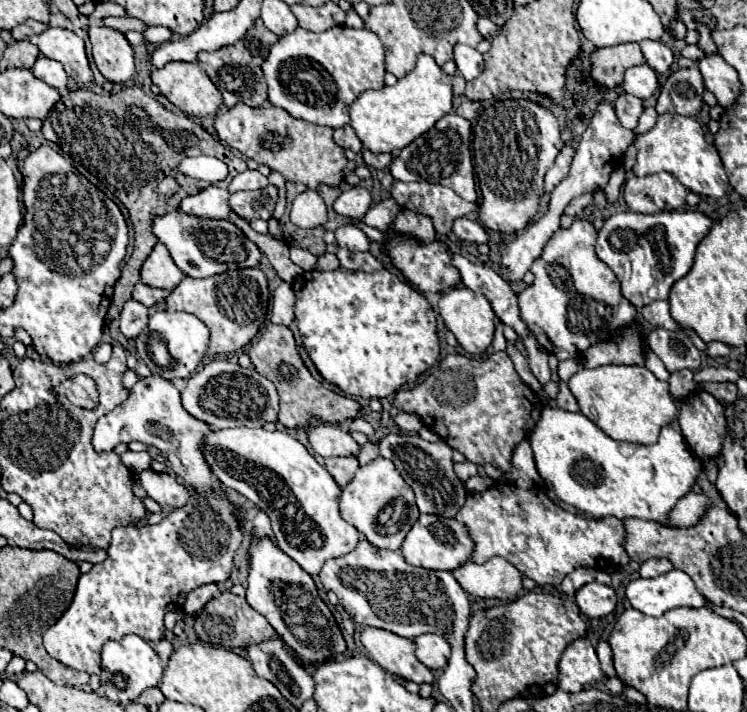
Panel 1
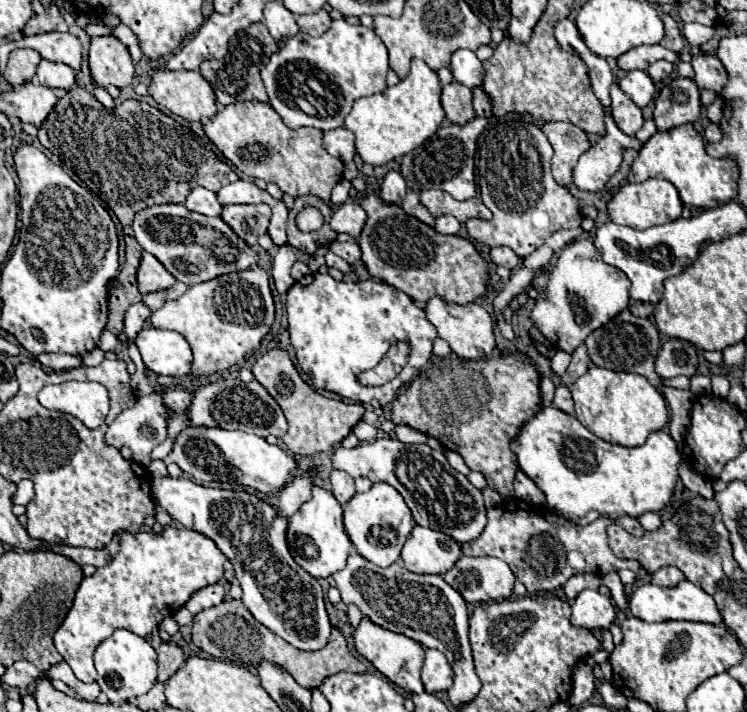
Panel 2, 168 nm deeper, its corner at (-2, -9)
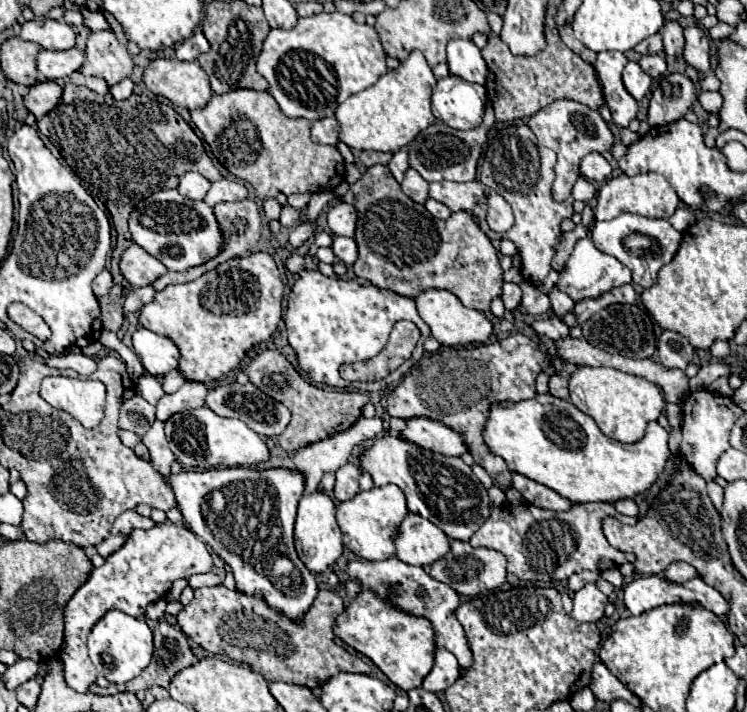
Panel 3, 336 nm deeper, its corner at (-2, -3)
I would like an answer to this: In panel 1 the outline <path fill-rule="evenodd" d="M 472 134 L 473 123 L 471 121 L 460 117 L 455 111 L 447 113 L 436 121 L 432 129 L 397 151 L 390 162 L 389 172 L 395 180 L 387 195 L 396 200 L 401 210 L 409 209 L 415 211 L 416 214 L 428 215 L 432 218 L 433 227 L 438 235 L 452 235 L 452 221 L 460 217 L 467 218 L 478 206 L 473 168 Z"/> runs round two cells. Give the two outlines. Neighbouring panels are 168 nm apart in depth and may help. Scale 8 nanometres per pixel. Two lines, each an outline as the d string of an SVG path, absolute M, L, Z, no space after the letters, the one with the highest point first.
M455 111L436 121L432 129L418 136L402 150L397 151L390 162L393 179L403 182L426 181L454 190L462 199L476 202L475 170L472 154L473 123L460 117Z
M394 180L387 195L396 200L401 210L409 209L416 214L428 215L432 218L436 234L442 236L452 235L452 221L467 218L478 206L477 202L462 199L449 187L426 181Z

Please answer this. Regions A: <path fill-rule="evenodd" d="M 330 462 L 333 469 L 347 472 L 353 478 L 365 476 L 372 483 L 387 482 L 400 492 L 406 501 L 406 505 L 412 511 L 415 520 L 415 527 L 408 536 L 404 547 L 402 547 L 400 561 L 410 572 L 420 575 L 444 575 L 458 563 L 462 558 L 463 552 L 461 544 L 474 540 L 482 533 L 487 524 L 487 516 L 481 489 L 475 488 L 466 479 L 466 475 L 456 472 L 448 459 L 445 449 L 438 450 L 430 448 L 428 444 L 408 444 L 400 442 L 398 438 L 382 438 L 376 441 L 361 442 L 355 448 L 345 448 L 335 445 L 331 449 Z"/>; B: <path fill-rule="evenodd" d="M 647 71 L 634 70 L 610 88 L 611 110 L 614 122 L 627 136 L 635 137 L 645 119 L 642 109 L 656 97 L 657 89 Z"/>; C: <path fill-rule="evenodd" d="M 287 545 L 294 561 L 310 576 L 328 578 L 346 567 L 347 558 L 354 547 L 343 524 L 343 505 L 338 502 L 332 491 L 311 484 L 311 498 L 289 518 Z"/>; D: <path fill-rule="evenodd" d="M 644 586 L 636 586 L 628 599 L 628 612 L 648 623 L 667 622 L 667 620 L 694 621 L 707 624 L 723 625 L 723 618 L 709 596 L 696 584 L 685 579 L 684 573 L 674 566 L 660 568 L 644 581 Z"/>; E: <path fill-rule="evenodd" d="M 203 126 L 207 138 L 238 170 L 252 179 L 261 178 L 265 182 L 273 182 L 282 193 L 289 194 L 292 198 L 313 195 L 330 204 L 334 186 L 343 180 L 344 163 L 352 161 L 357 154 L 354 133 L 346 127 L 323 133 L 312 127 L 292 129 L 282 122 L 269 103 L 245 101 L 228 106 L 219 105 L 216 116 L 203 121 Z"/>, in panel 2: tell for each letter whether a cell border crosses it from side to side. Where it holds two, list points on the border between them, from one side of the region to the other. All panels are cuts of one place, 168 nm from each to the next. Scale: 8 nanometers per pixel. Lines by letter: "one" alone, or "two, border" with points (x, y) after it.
A: two, border (415, 525), (424, 525), (445, 532), (460, 544)
B: two, border (617, 82), (617, 85), (641, 109)
C: one
D: two, border (684, 579), (672, 586), (656, 585), (647, 581)
E: two, border (323, 133), (323, 147), (343, 163)

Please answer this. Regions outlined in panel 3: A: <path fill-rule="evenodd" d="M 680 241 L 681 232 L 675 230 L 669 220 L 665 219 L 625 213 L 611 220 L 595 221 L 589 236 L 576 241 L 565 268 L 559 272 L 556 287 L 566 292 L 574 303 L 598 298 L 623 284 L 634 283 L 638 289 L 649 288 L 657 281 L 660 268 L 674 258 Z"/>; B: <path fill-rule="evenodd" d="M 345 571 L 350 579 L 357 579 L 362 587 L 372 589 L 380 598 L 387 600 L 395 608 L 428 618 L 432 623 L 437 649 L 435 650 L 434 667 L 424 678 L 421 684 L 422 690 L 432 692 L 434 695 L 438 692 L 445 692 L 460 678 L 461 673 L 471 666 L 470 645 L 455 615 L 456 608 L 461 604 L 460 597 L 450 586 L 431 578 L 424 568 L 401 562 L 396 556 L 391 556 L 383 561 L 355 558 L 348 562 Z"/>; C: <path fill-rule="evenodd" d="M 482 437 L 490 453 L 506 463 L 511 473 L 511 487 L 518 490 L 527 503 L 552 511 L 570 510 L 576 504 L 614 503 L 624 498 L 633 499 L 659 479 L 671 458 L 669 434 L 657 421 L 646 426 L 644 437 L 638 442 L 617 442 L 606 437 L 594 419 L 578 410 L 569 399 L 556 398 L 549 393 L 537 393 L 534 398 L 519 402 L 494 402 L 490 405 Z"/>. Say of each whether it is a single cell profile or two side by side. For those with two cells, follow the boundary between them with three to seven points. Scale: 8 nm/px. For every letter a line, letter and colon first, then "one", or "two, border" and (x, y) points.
A: two, border (589, 235), (592, 242), (599, 249), (619, 259), (630, 270), (633, 282)
B: two, border (437, 647), (445, 647), (457, 659), (462, 671)
C: two, border (511, 473), (521, 473), (539, 483), (543, 483), (556, 490), (573, 504)

